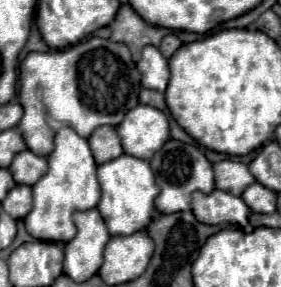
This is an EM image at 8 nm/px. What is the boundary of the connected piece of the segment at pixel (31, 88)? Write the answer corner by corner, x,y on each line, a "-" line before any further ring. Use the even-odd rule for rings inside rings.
89,38
65,50
31,52
19,66
19,102
23,106
23,118
17,130
31,152
49,156
51,136
55,132
45,120
45,108
53,120
73,126
79,136
89,138
97,126
121,124
125,112
139,104
139,80
141,76
131,60
131,52
123,42
-
39,90
43,90
43,102

